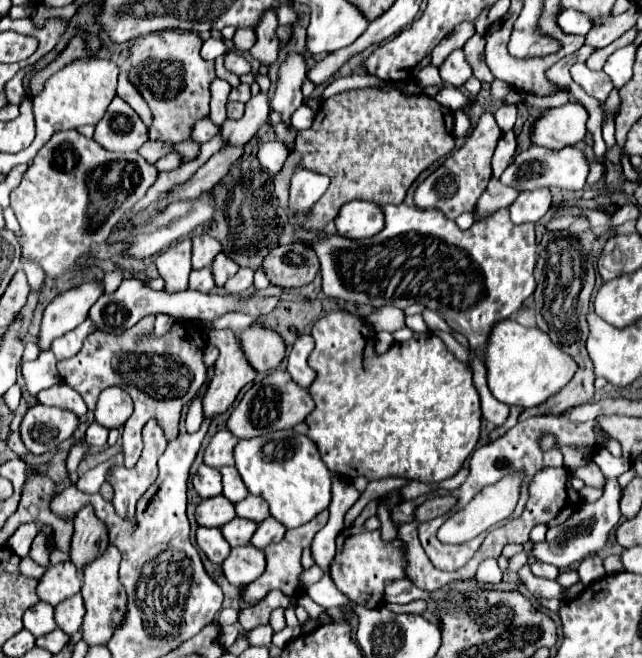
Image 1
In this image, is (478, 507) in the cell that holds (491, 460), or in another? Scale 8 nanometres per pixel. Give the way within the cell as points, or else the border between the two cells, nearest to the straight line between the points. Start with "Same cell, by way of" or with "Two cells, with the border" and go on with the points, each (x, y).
Two cells, with the border (454, 511), (464, 509), (484, 487), (496, 484), (511, 472), (523, 472), (526, 479), (524, 480), (520, 499), (512, 517)

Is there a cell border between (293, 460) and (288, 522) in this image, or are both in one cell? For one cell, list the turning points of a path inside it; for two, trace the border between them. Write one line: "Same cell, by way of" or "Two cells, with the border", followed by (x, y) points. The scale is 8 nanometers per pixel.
Same cell, by way of (300, 490)

